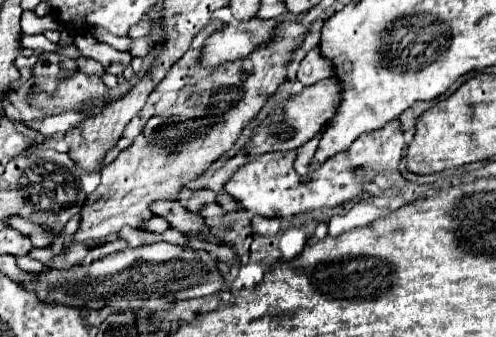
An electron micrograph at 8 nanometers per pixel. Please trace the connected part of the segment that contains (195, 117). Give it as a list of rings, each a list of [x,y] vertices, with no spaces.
[[[297,19],[285,21],[279,25],[279,35],[269,47],[257,49],[253,55],[249,55],[249,61],[253,65],[251,69],[243,69],[241,61],[233,61],[233,63],[227,63],[227,65],[215,69],[209,77],[197,81],[195,85],[185,85],[179,91],[179,97],[171,105],[171,109],[165,111],[163,115],[151,117],[147,121],[145,129],[141,131],[141,135],[137,135],[137,139],[133,141],[133,145],[129,149],[121,151],[111,165],[105,165],[101,169],[101,183],[93,193],[87,195],[85,205],[79,211],[79,215],[81,215],[79,229],[73,235],[69,245],[75,245],[79,241],[89,245],[91,249],[97,245],[103,245],[105,241],[117,237],[117,231],[121,227],[125,227],[125,225],[141,227],[145,221],[149,221],[153,217],[153,213],[149,211],[149,205],[153,201],[159,201],[159,199],[177,201],[185,185],[199,179],[221,155],[225,155],[235,145],[241,131],[257,117],[257,113],[267,103],[267,99],[285,81],[283,67],[291,59],[291,51],[301,43],[301,37],[305,33],[307,33],[307,27],[299,25]]]

